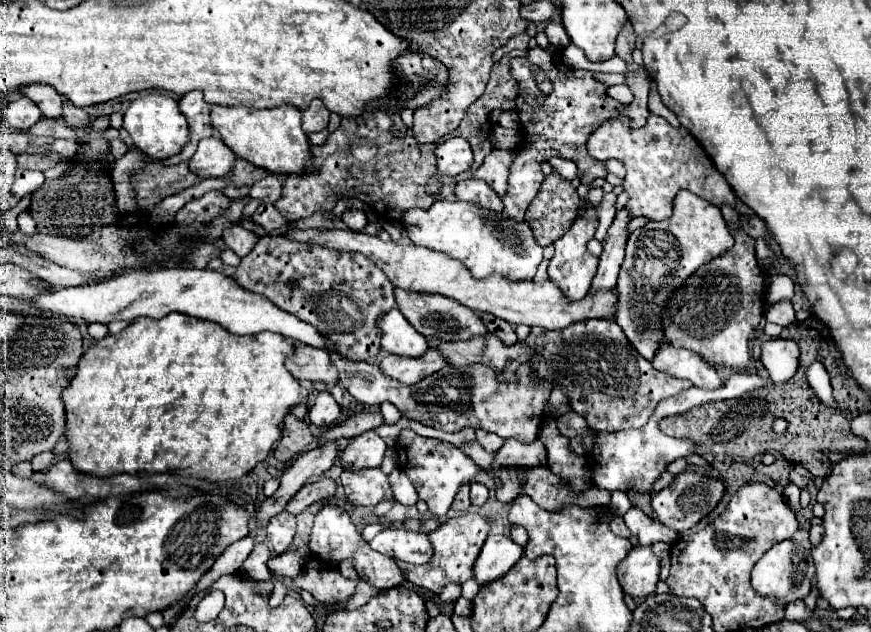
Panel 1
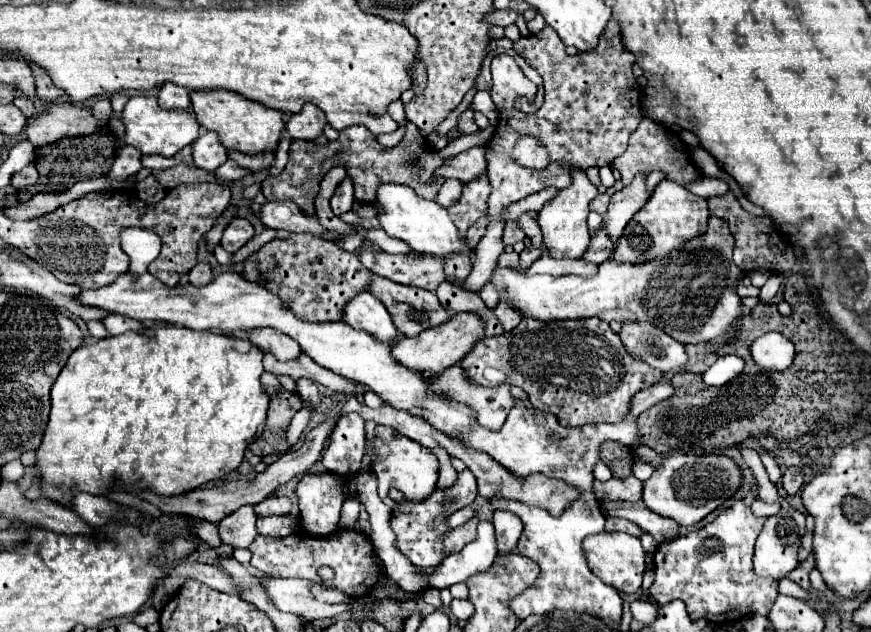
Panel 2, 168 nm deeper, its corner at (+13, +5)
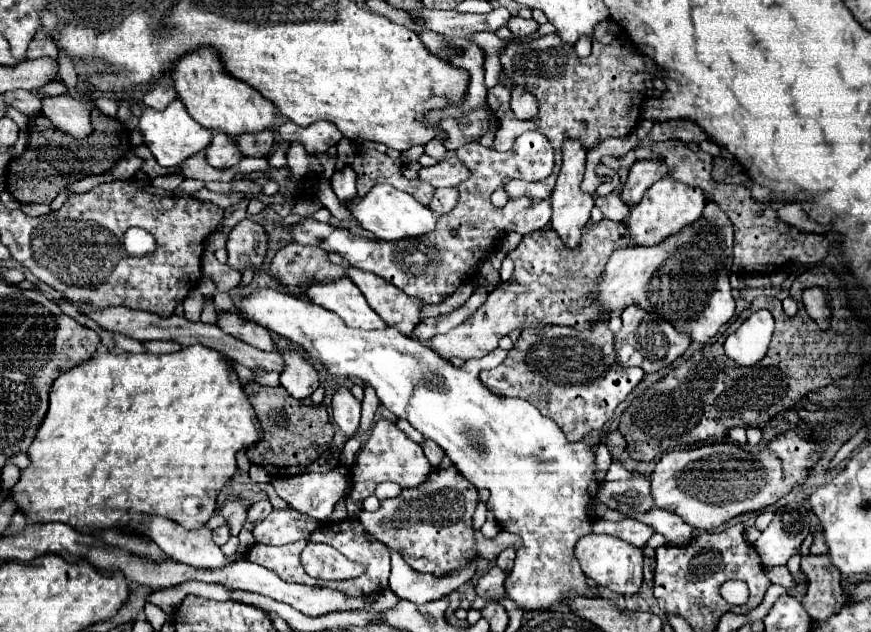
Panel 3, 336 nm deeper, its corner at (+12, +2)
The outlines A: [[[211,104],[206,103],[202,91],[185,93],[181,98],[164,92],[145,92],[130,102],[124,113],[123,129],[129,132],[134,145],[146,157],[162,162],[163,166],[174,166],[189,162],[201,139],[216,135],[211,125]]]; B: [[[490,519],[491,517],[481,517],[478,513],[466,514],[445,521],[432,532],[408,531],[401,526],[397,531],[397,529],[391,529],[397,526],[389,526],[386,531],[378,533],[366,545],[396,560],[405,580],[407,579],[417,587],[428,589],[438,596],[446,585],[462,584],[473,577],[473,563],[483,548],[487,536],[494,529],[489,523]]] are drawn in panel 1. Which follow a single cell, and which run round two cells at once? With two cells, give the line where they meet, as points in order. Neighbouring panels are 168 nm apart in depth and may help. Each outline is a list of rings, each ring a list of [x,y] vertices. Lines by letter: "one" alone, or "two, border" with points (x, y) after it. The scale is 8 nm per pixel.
A: two, border (177, 98), (178, 109), (187, 122), (189, 140), (179, 152), (161, 161)
B: two, border (427, 532), (433, 549), (432, 556), (427, 562), (411, 565), (395, 559)

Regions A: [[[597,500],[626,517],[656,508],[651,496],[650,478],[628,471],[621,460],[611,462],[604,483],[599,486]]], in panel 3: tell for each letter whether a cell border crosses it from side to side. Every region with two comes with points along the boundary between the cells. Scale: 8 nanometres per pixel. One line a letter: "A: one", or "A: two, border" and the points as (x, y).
A: two, border (636, 474), (626, 479), (604, 482)

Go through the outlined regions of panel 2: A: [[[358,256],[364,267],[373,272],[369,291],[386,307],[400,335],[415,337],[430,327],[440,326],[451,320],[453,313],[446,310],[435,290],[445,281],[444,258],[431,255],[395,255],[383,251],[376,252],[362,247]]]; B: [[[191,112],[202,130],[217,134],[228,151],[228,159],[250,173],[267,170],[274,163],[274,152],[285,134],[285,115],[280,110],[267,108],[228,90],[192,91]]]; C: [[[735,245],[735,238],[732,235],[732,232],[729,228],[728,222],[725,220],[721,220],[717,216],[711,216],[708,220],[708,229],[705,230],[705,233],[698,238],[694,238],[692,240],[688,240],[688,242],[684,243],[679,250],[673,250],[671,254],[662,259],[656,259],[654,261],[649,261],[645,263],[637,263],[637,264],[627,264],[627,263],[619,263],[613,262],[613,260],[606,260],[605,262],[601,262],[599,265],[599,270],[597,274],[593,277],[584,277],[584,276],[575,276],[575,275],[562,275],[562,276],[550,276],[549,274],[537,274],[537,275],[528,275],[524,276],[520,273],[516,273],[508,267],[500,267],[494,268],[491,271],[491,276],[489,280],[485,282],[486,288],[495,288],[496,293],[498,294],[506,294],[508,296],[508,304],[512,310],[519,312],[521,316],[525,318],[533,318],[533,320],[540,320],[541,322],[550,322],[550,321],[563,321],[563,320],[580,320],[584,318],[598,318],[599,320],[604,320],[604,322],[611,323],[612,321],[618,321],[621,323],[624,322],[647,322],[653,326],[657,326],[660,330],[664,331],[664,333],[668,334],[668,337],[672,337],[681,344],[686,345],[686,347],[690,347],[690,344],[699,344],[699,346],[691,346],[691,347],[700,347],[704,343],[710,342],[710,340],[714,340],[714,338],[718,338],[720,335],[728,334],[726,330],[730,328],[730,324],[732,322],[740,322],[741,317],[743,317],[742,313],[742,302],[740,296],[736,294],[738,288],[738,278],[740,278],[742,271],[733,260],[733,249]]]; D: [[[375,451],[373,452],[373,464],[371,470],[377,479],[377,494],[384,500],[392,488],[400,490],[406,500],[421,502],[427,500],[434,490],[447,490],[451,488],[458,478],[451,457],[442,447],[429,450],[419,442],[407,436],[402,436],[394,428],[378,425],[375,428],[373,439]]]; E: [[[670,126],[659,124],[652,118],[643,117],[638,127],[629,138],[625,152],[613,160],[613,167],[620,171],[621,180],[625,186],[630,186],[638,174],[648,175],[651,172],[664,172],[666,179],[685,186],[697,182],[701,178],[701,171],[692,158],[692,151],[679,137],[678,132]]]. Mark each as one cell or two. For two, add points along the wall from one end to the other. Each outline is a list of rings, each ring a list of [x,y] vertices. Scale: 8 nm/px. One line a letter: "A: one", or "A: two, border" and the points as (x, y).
A: two, border (373, 275), (380, 275), (393, 281), (398, 281), (401, 284), (409, 284), (434, 291)
B: two, border (228, 151), (235, 149), (250, 155), (263, 151), (271, 151), (273, 153)
C: one
D: two, border (433, 450), (438, 461), (437, 489)
E: one

